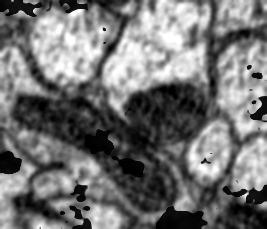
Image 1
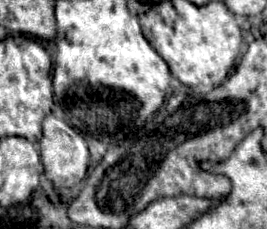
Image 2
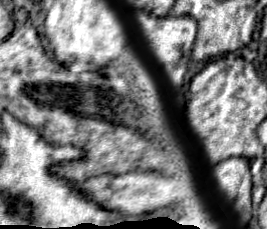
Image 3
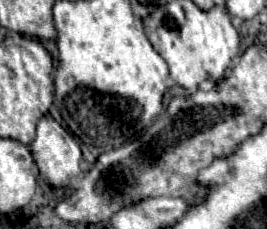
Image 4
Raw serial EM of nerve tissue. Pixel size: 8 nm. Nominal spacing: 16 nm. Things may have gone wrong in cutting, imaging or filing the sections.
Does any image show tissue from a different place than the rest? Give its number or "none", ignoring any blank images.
none

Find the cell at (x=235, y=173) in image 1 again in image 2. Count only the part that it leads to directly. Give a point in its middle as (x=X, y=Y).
(x=13, y=176)

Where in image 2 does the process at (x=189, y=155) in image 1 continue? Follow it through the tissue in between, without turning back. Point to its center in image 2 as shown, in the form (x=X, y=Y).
(x=65, y=155)

